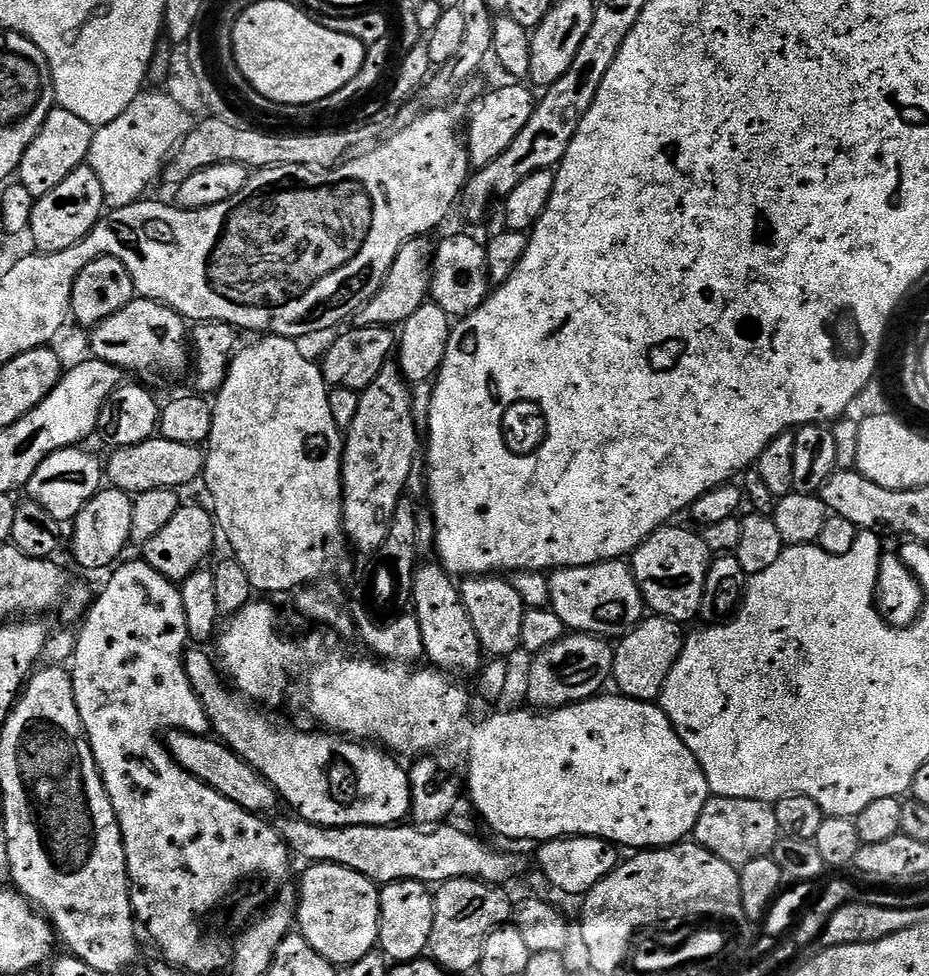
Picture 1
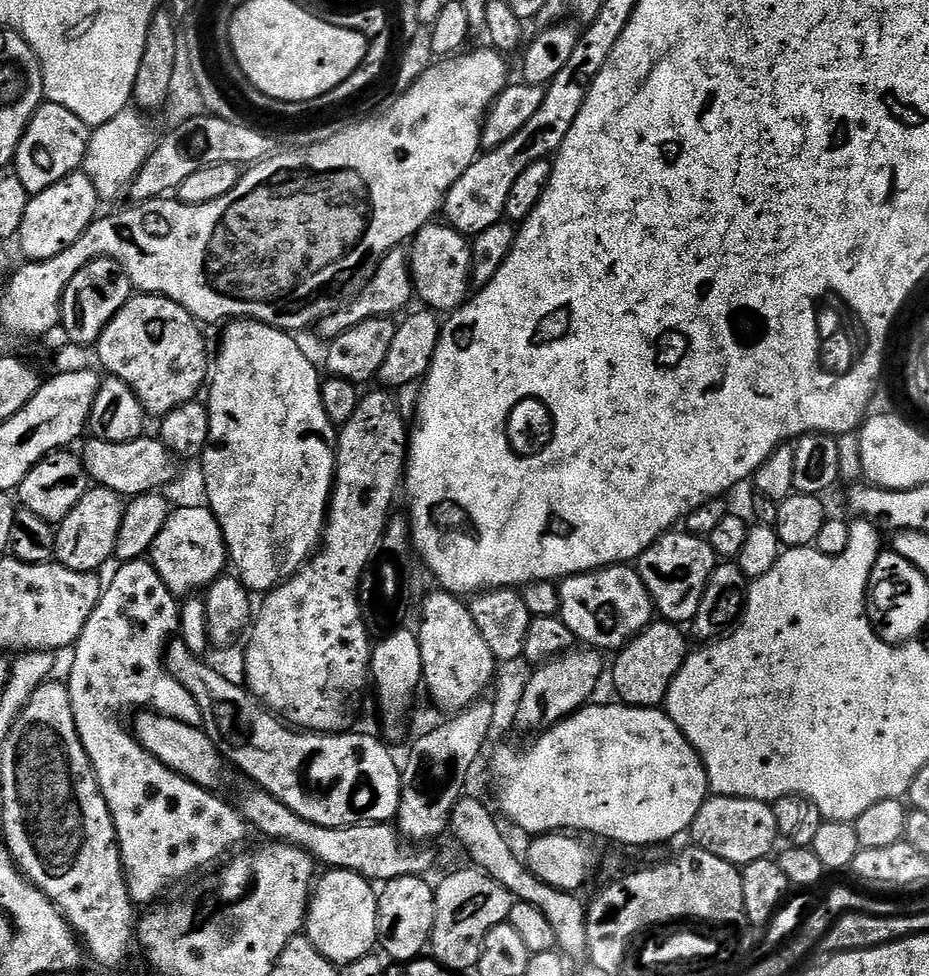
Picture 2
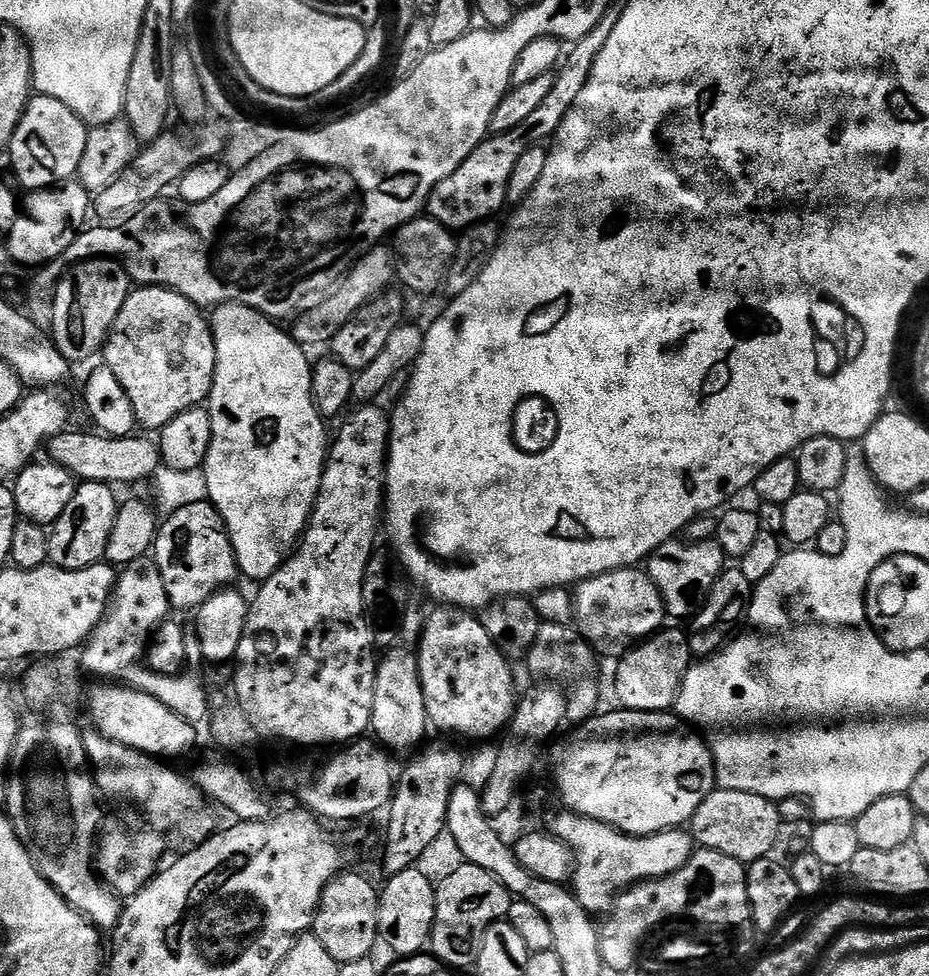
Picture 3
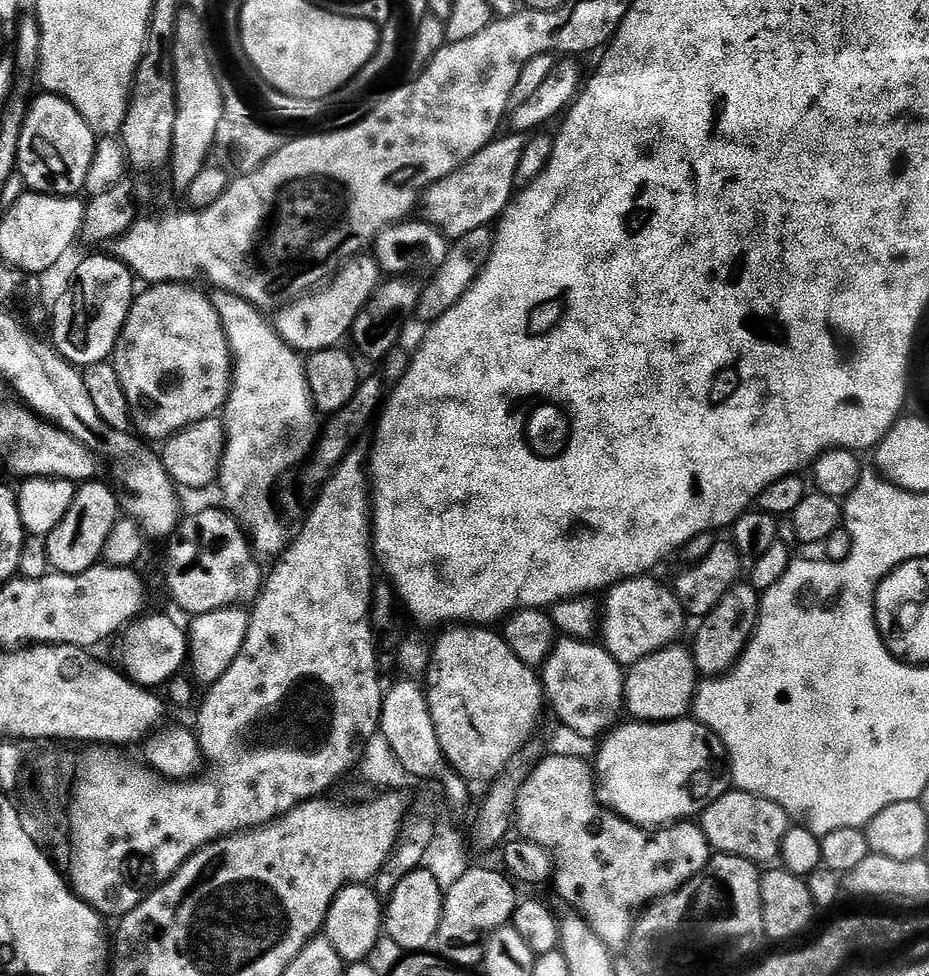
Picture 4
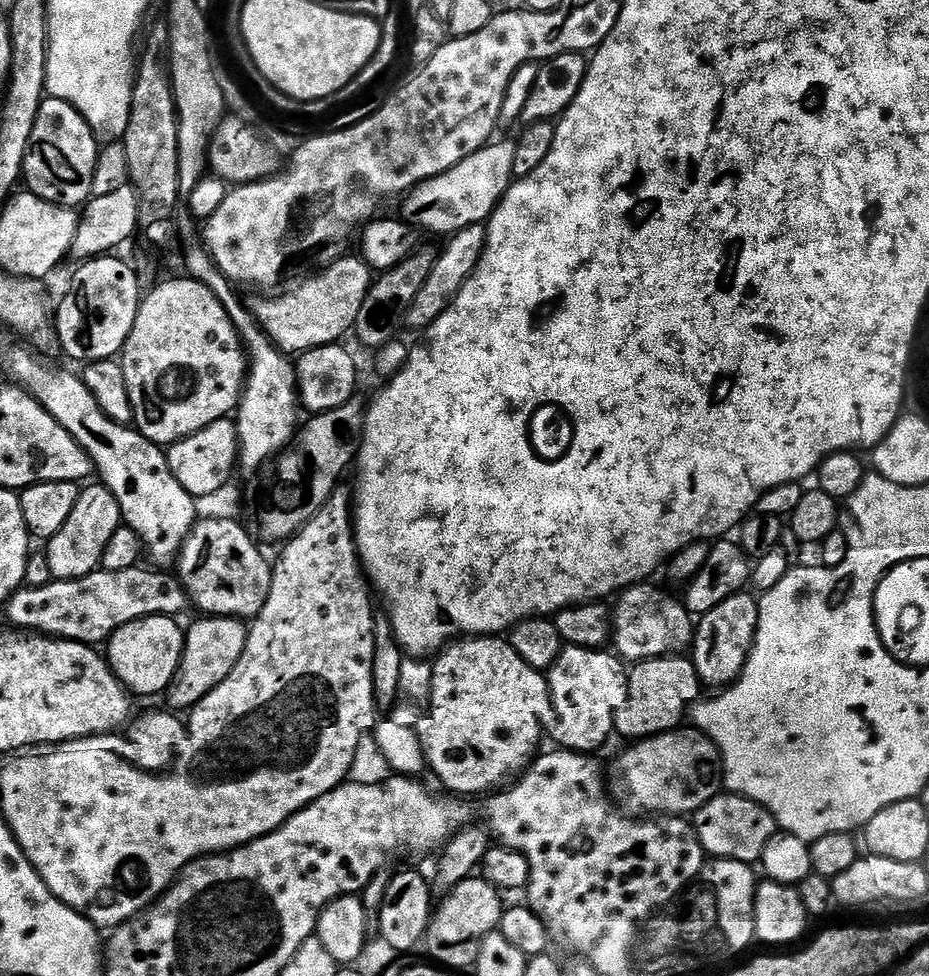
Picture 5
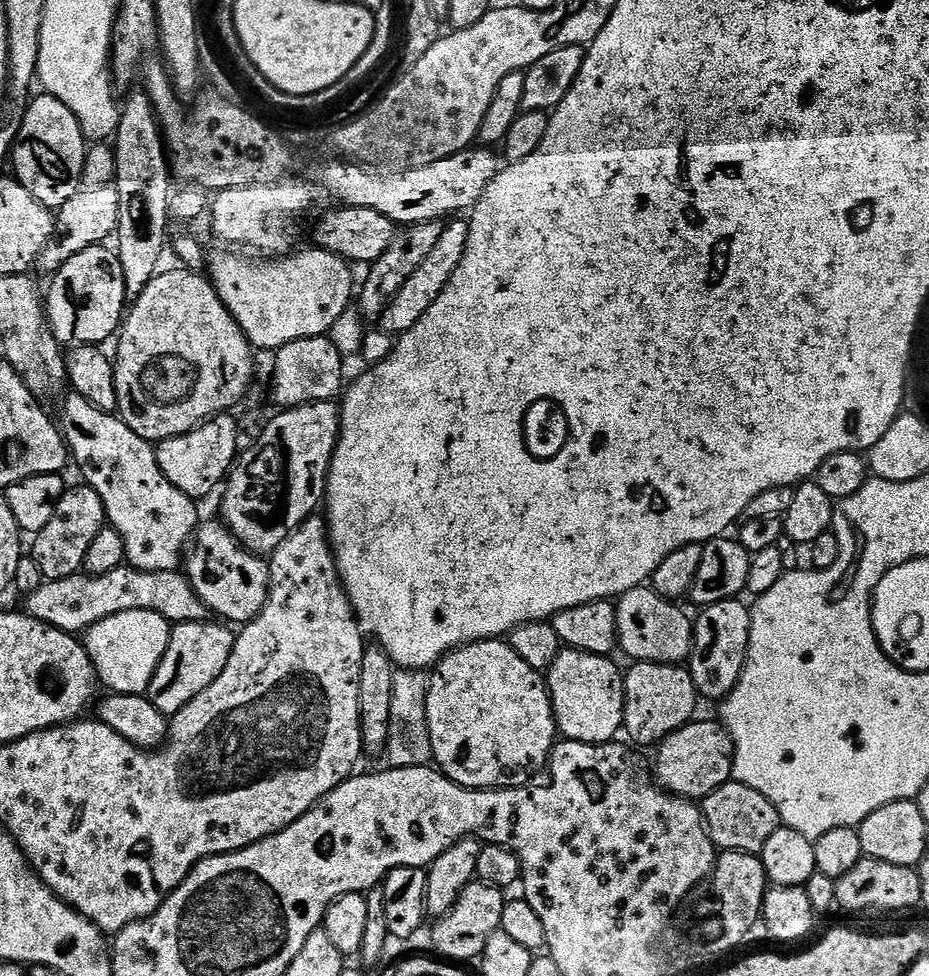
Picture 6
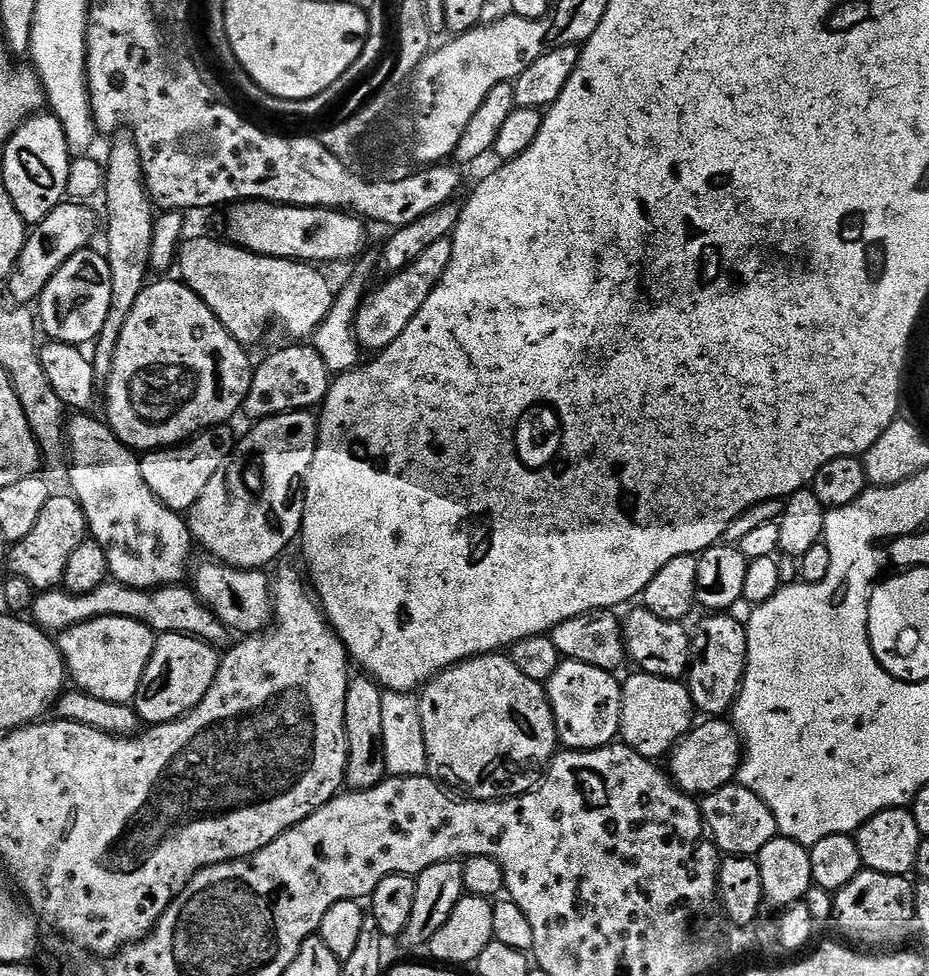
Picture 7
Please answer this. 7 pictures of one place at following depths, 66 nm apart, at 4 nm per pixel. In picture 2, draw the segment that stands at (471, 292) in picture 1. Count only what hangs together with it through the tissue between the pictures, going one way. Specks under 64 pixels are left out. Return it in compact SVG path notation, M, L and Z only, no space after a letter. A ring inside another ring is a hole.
M433 222L410 241L410 271L415 295L425 309L451 314L469 299L472 284L472 246L469 237L455 232L444 222Z

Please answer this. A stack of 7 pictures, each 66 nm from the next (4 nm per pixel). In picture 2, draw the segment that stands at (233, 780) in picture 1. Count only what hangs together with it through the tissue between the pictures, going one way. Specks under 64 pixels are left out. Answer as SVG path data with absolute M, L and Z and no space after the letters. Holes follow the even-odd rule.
M151 710L137 711L135 716L136 721L130 724L131 731L141 746L150 754L154 754L154 758L158 758L158 762L162 762L170 771L177 772L182 778L194 782L199 788L220 790L229 769L218 746L214 746L214 742L204 732L203 727L178 722L161 712Z

